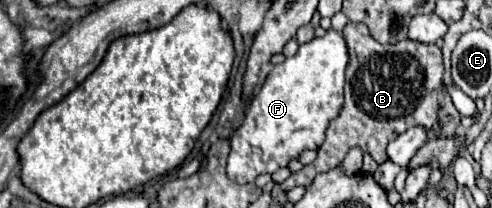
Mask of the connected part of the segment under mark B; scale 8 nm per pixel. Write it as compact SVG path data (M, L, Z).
M348 22L342 30L348 42L350 64L346 70L346 104L338 118L334 118L326 130L326 140L318 148L318 158L294 172L284 184L284 190L294 186L310 186L312 180L328 170L338 168L346 152L354 146L368 152L378 164L386 162L386 146L396 136L414 126L430 128L438 120L438 92L442 90L444 62L438 44L422 44L414 40L402 40L398 44L380 44L372 38L366 24Z

